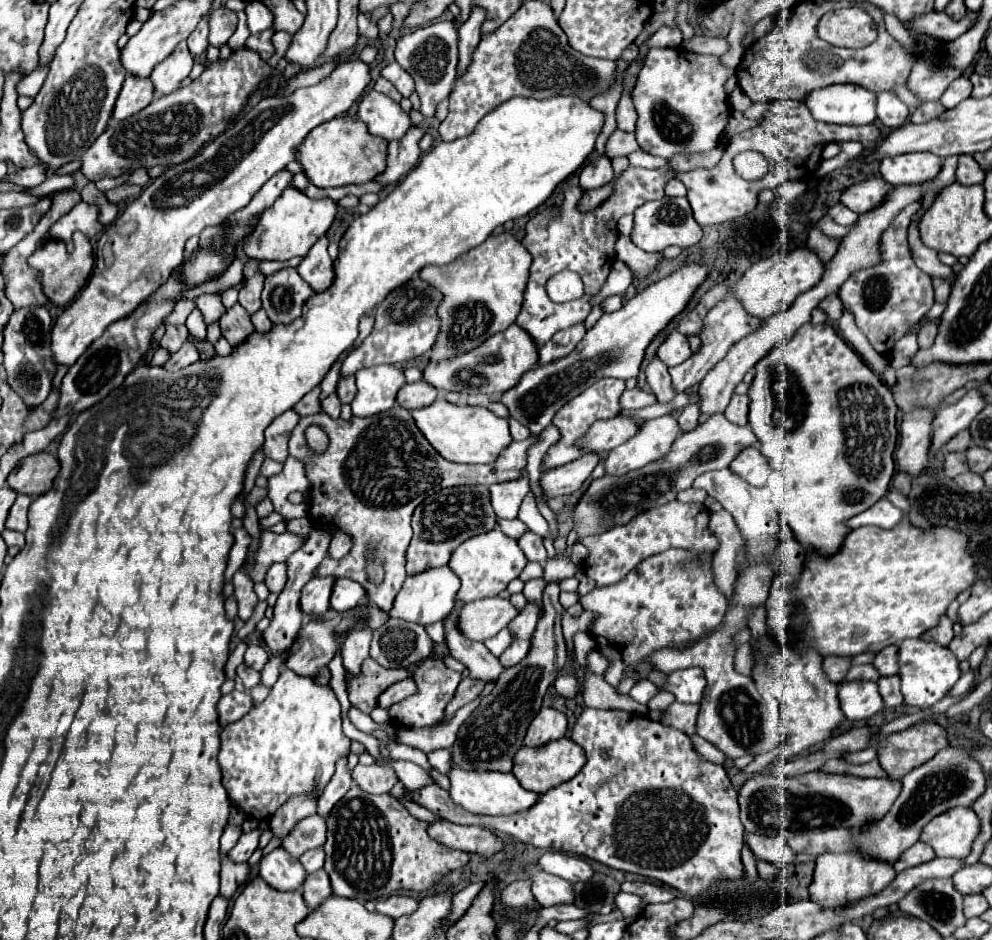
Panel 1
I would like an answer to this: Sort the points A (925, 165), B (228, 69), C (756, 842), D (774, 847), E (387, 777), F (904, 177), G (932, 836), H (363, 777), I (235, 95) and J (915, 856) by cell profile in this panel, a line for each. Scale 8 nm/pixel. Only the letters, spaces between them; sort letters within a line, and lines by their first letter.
A F
B I
C D
E H
G
J

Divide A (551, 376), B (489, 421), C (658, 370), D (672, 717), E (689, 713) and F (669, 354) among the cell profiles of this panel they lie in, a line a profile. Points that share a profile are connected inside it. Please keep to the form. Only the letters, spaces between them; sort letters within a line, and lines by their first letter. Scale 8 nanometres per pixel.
A
B
C
D E
F

